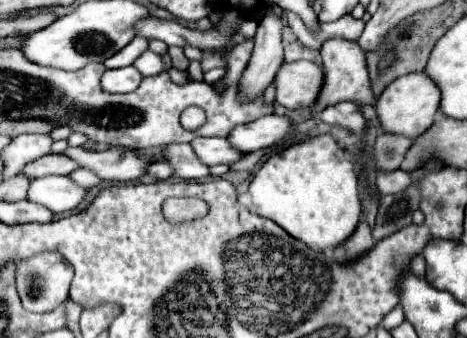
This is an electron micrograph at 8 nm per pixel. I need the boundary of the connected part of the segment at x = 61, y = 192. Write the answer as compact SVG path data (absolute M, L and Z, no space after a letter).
M44 176L32 180L26 200L48 206L48 210L60 214L74 210L82 202L84 194L86 190L76 186L68 176Z

